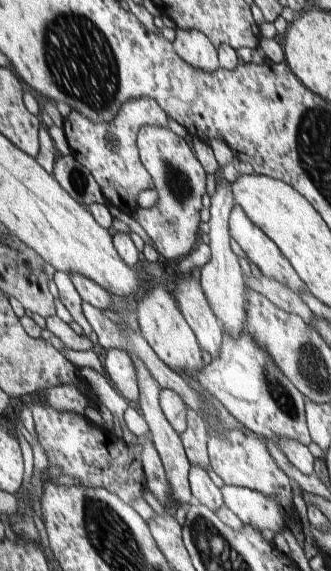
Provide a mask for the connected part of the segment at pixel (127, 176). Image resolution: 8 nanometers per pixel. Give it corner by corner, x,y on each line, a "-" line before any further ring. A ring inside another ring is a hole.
149,98
131,99
119,109
117,117
108,124
89,121
75,110
63,120
63,131
72,156
82,163
96,179
108,204
133,214
139,209
138,195
154,188
154,178
141,161
137,137
143,126
167,128
169,116
155,100

